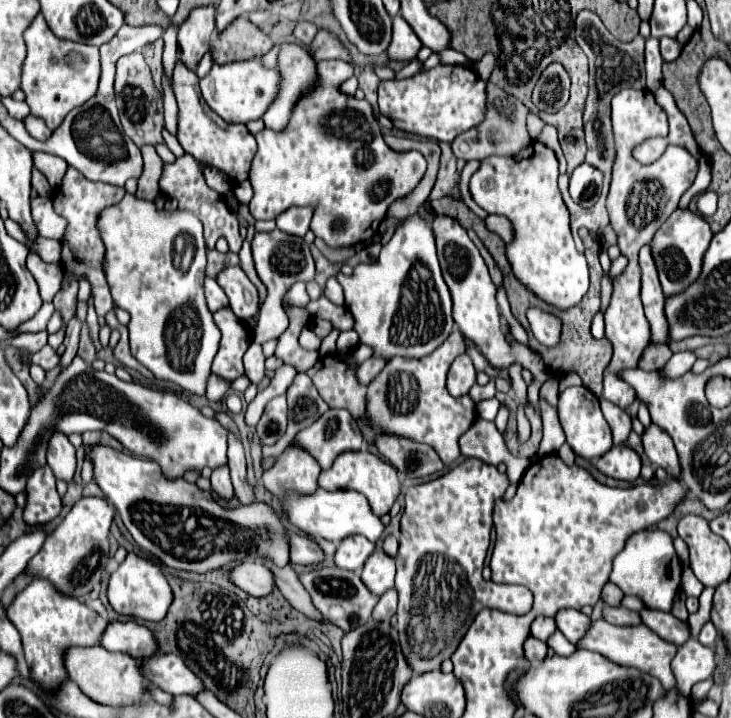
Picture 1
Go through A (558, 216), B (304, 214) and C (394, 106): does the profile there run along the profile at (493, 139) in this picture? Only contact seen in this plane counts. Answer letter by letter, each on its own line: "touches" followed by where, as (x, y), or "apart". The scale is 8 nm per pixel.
A: touches (507, 156)
B: apart
C: touches (483, 116)

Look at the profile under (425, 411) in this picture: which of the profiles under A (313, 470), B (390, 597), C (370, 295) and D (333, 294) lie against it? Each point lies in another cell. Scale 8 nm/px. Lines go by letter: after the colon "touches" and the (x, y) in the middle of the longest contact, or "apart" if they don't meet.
A: apart
B: apart
C: touches (424, 355)
D: apart

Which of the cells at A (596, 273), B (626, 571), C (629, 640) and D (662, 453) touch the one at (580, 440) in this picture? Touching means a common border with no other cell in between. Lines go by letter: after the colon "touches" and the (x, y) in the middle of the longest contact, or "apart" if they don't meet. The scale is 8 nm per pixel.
A: touches (590, 390)
B: apart
C: apart
D: apart

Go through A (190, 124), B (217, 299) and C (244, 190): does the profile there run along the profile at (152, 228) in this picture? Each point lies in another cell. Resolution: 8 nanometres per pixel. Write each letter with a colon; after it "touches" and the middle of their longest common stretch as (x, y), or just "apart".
A: apart
B: touches (205, 296)
C: apart

